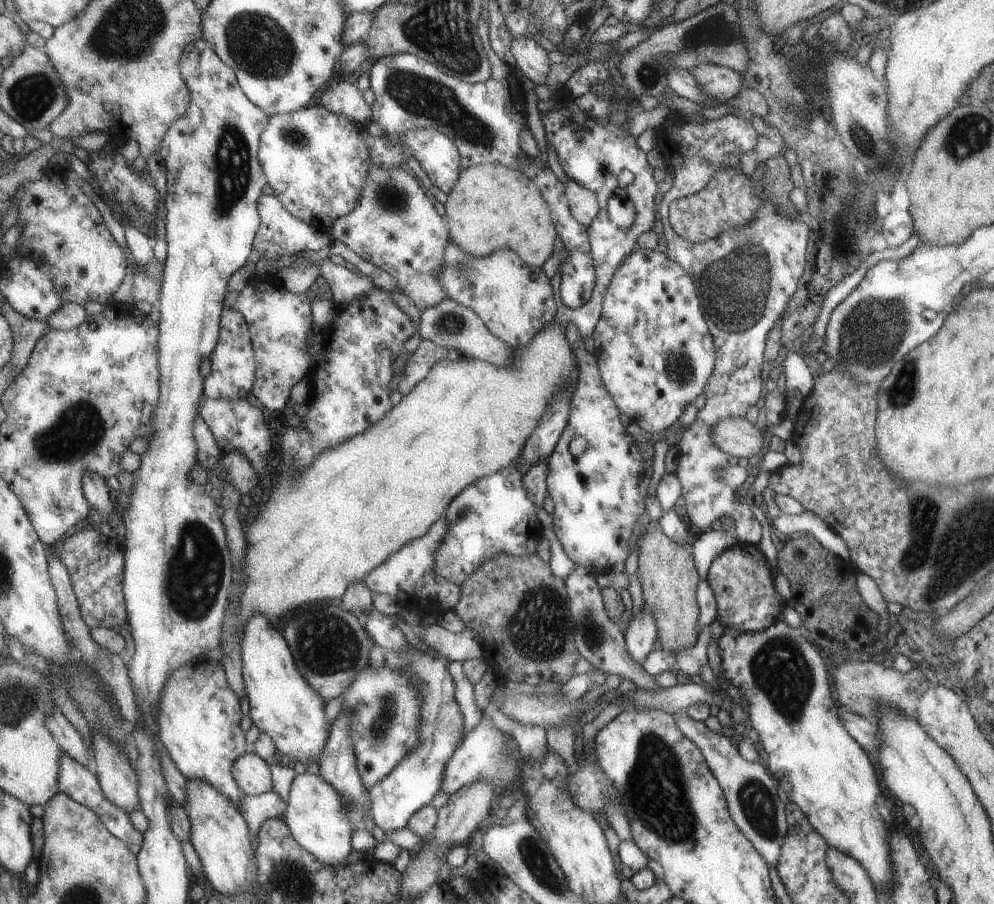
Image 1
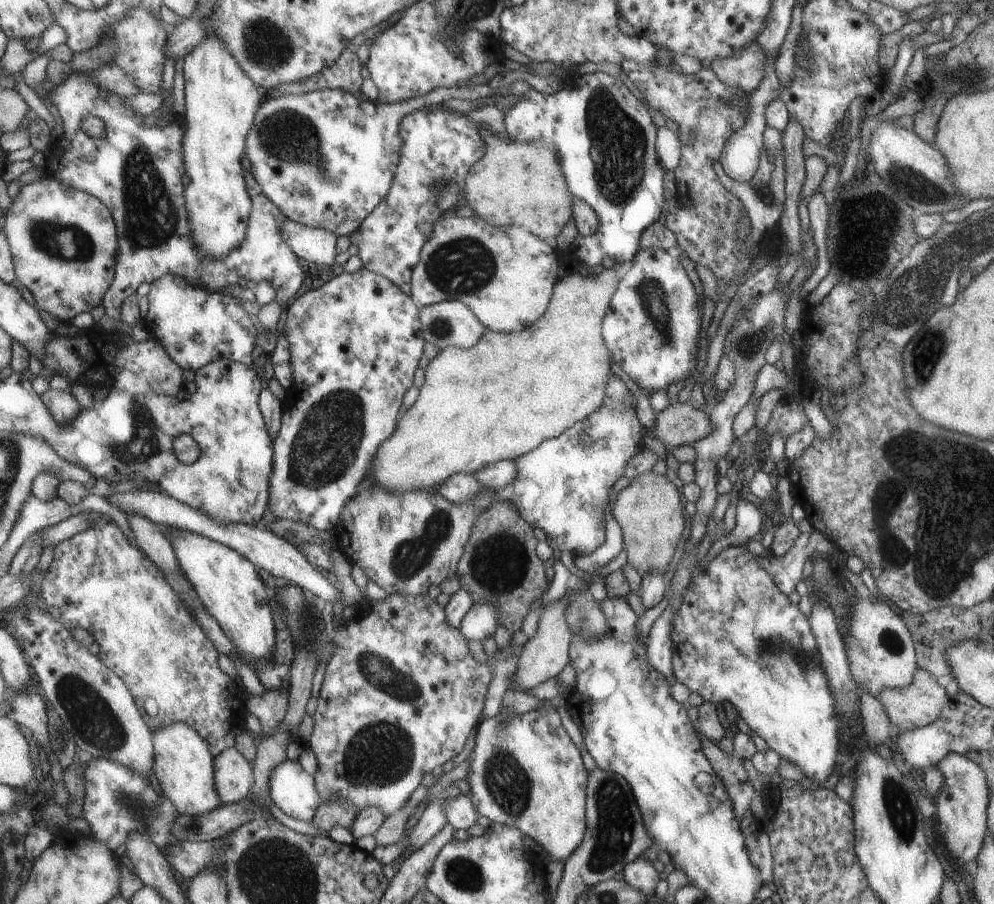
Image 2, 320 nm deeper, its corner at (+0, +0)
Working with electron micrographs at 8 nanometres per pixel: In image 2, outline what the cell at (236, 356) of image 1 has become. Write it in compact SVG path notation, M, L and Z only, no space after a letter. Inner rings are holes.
M166 275L151 283L147 297L150 307L144 326L185 370L198 370L220 359L253 364L253 350L260 333L236 298L192 287L187 279L176 275Z

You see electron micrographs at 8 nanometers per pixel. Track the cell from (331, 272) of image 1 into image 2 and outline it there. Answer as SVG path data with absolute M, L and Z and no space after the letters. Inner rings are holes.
M287 219L282 225L282 236L285 243L296 252L296 256L316 265L330 266L334 262L336 237L324 229L305 227Z

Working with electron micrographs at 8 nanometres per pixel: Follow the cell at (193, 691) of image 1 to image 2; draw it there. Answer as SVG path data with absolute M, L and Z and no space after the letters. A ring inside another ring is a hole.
M85 512L92 519L92 525L87 527L84 532L79 532L76 536L70 537L68 540L62 541L54 548L54 559L50 564L47 574L41 582L41 596L48 607L48 612L52 614L56 620L68 628L69 631L81 628L87 630L95 638L95 641L100 646L98 658L109 669L112 669L117 675L121 676L122 680L127 684L129 691L135 698L137 707L140 709L141 715L144 717L146 724L153 732L164 728L166 725L171 725L176 721L182 721L189 724L197 733L201 734L204 740L208 741L211 746L212 754L216 758L221 755L226 749L235 747L237 736L245 732L246 717L248 716L247 700L245 699L245 690L242 688L238 679L233 679L227 676L221 666L219 666L219 652L216 645L209 639L206 631L197 620L195 614L189 609L188 605L183 604L183 599L172 588L172 585L167 581L166 575L142 552L139 547L133 546L129 542L129 538L123 534L121 526L111 518L111 515L104 515L100 512Z

